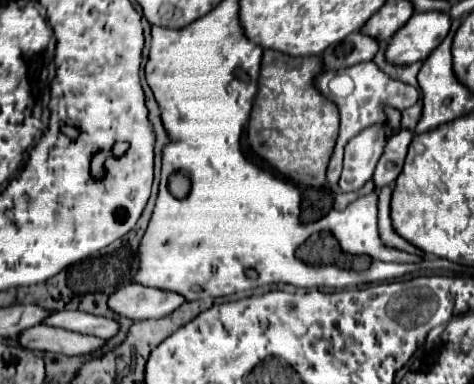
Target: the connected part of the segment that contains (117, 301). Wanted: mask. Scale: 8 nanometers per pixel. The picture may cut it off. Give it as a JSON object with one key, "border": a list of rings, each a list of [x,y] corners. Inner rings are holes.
{"border":[[[137,283],[119,287],[109,295],[109,309],[131,321],[141,319],[161,319],[183,305],[183,297],[171,291],[161,291]]]}

